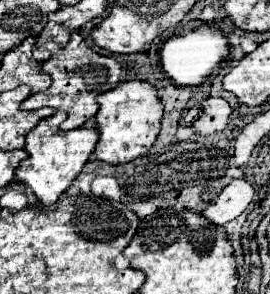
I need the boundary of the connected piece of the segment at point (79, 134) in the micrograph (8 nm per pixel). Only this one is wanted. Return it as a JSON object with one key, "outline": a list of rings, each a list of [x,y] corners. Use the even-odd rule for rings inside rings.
{"outline":[[[56,112],[50,118],[44,118],[30,130],[26,136],[26,146],[24,150],[28,152],[28,158],[18,166],[16,178],[34,192],[38,202],[44,206],[54,204],[62,192],[72,184],[72,180],[80,174],[82,166],[90,158],[96,142],[98,142],[98,130],[96,128],[76,128],[70,132],[62,132],[58,124],[66,118],[66,112]]]}

